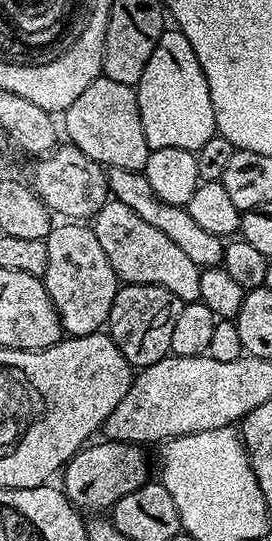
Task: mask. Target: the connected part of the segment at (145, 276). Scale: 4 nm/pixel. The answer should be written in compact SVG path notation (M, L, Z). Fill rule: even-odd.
M109 198L98 210L90 227L94 234L98 234L98 243L101 244L106 258L110 258L110 266L114 266L117 277L124 284L149 284L150 286L162 286L170 290L180 300L196 302L200 298L200 274L202 269L162 230L150 226L150 222L138 218L130 206L122 206L114 198Z

